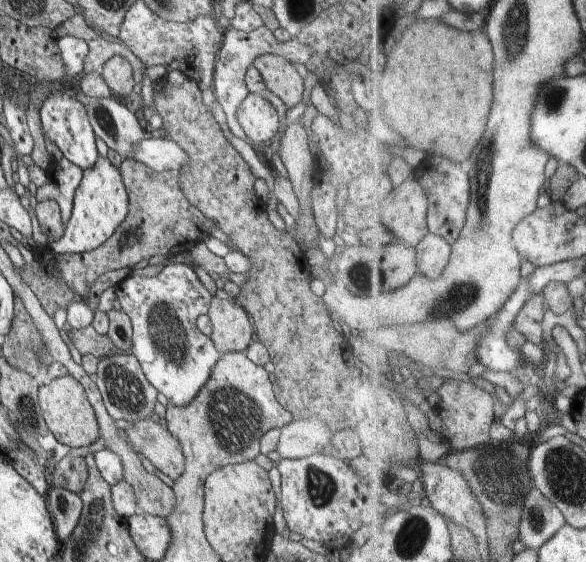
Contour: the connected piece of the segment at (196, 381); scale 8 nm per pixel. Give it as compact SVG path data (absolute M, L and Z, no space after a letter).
M180 261L169 264L153 277L133 272L115 288L122 311L130 318L133 328L129 353L140 362L148 382L170 403L190 404L208 382L222 355L212 339L196 326L198 317L208 314L214 295L200 282L194 269Z

